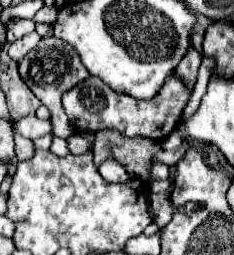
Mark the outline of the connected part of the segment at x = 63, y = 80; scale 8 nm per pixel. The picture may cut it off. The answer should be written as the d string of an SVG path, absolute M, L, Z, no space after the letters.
M54 36L50 38L42 38L38 42L38 46L28 52L24 56L24 60L18 60L18 70L20 70L20 78L24 80L24 84L34 92L34 96L52 112L52 126L54 136L58 136L63 139L74 134L74 128L70 126L70 120L62 104L60 104L60 98L64 92L68 92L72 86L76 86L78 82L82 82L84 78L88 78L88 70L84 68L80 56L76 54L76 50L66 44L64 40L58 40Z

